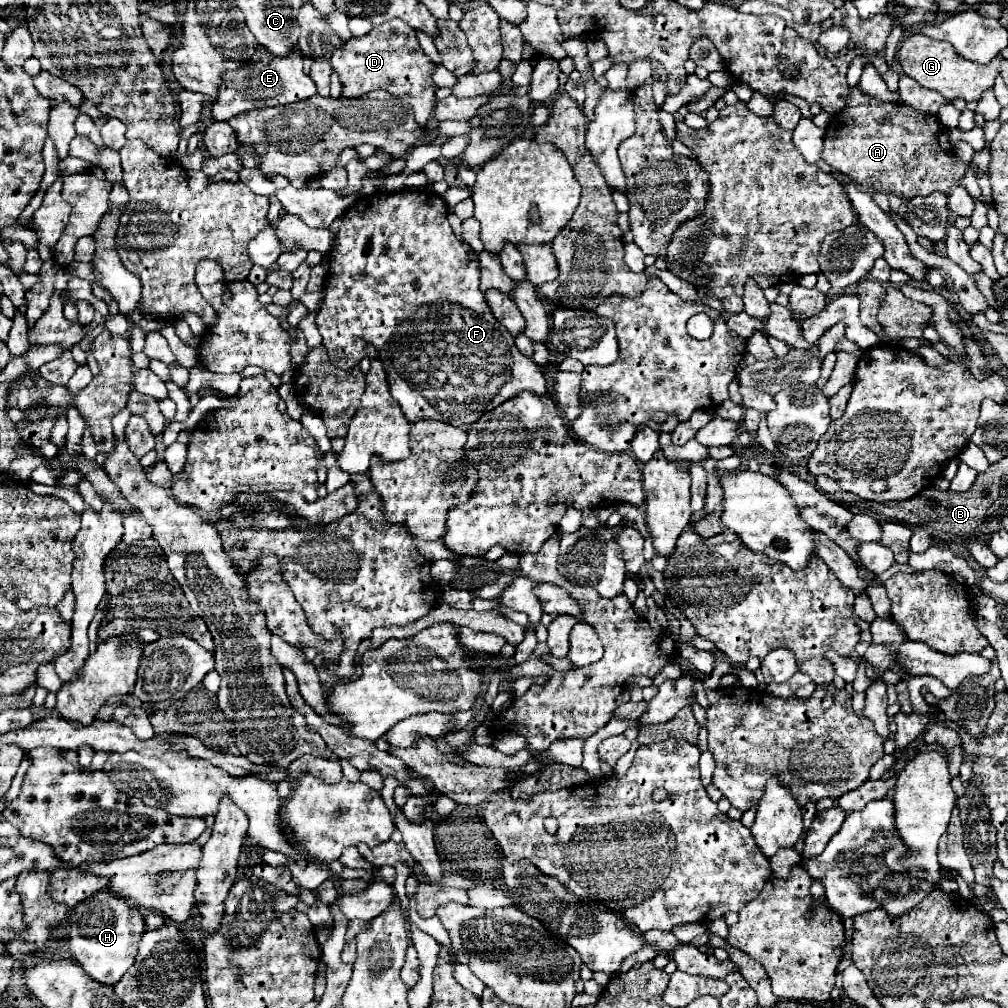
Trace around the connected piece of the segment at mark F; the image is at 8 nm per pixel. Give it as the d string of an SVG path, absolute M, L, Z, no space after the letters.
M380 191L378 197L372 195L372 197L358 199L341 217L341 220L342 226L335 238L337 245L330 253L329 273L327 273L324 281L323 288L327 289L324 290L324 305L318 313L318 317L316 317L316 325L318 325L318 331L322 333L324 347L328 351L328 357L330 357L332 365L336 365L340 369L354 369L364 357L380 359L386 373L388 373L388 377L390 377L390 381L396 383L396 385L390 385L390 389L394 393L394 399L400 403L402 413L408 419L408 423L414 423L414 421L420 421L420 419L436 419L436 421L450 423L454 427L464 427L464 425L470 425L470 423L478 421L484 413L492 411L494 407L502 405L504 401L512 399L514 395L518 395L524 389L532 389L538 395L548 393L546 379L544 379L540 367L532 359L524 357L518 351L518 347L514 343L514 337L492 315L492 311L490 311L490 307L484 299L484 293L478 287L480 285L478 255L472 251L472 269L470 269L470 247L456 239L456 235L454 235L454 231L448 223L448 207L446 207L442 197L438 197L430 191L428 191L428 197L426 197L426 191L398 191L398 193Z

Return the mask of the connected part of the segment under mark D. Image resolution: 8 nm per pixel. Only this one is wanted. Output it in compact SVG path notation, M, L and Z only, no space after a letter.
M394 21L394 27L386 25L382 31L376 29L376 31L370 31L368 35L364 35L364 37L358 37L358 39L354 37L354 39L346 41L344 47L340 47L332 53L330 63L340 77L342 97L362 97L362 95L366 95L370 91L376 91L376 89L388 89L392 95L408 101L414 107L418 125L426 125L426 121L430 119L430 113L432 113L434 101L436 101L436 89L438 89L434 79L432 79L434 63L422 51L422 47L418 43L418 37L416 37L416 31L410 25L406 25L404 21Z

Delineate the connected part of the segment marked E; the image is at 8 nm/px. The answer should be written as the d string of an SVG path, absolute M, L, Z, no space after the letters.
M258 47L256 57L240 65L236 73L228 73L228 77L232 77L232 81L224 81L220 97L210 105L210 111L216 121L230 121L234 115L244 113L248 109L296 103L318 93L314 81L302 71L302 55L298 51L290 53L288 57L272 57L268 51Z

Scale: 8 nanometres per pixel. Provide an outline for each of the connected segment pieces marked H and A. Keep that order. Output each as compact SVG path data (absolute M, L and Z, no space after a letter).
M100 891L94 899L84 901L78 909L82 909L82 925L70 925L70 937L66 939L68 955L76 959L82 969L98 983L116 985L136 961L140 937L148 931L144 913L110 891Z
M858 85L850 89L846 107L830 117L822 159L834 171L866 187L868 193L884 191L902 199L914 199L916 195L930 195L934 191L948 193L970 167L970 163L956 159L948 139L948 127L936 115L922 113L904 103L884 103L866 95Z

